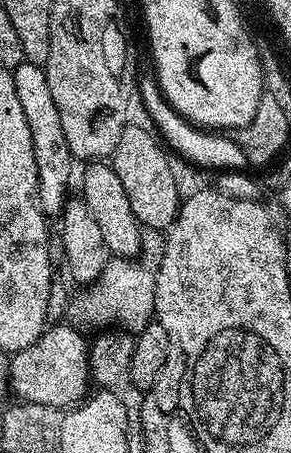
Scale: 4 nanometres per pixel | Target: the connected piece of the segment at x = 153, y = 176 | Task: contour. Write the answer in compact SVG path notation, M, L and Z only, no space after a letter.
M127 125L122 128L112 156L112 166L116 177L120 177L124 184L124 193L128 193L132 213L136 213L139 224L146 229L169 229L178 218L178 179L170 168L171 156L167 148L160 142L159 136L149 126L146 127Z

